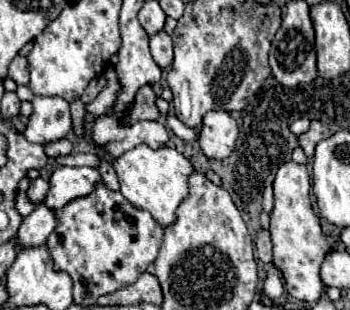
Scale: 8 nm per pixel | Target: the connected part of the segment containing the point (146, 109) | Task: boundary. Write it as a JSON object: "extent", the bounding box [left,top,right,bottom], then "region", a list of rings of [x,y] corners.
{"extent":[123,86,161,124],"region":[[[143,86],[135,96],[135,104],[125,114],[123,124],[131,124],[135,120],[159,120],[161,114],[155,106],[155,100],[157,100],[157,94],[151,90],[151,86]]]}

